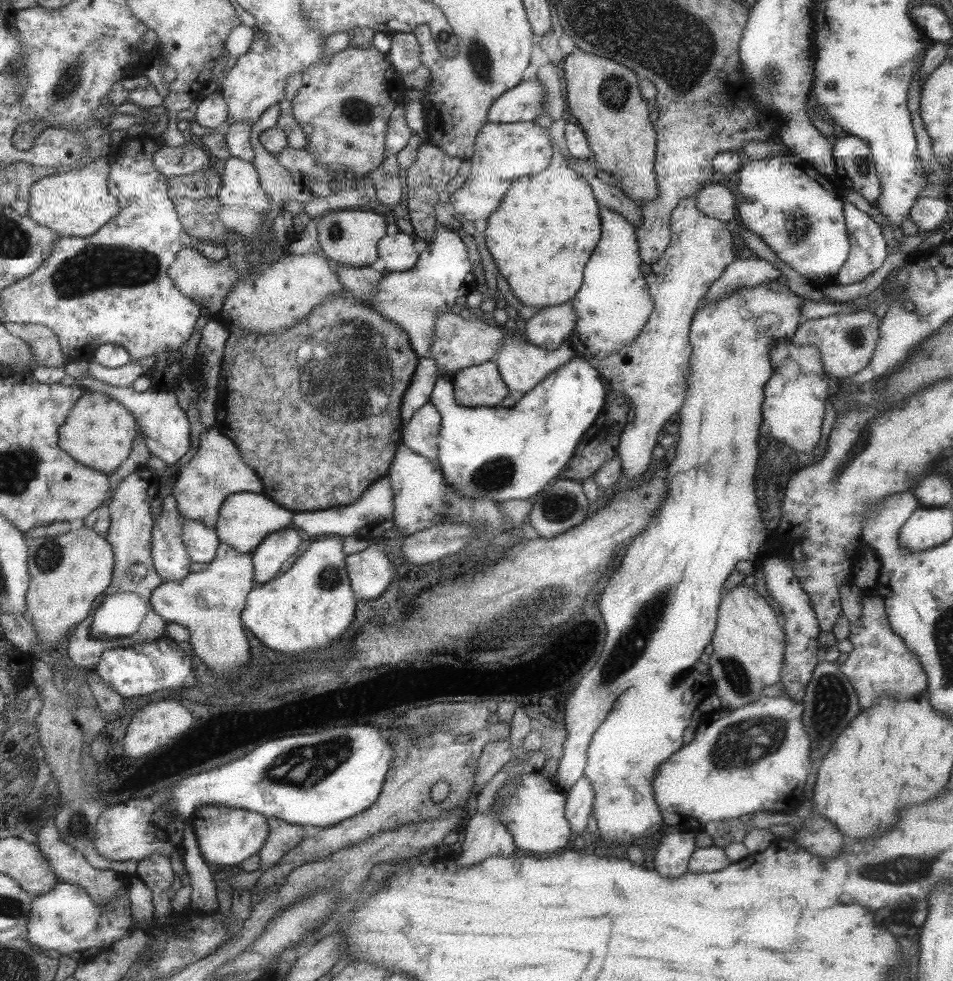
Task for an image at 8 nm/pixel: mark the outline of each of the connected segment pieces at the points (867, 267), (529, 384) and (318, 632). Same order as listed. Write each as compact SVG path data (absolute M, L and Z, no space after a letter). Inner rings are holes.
M845 199L842 209L843 218L846 218L846 233L850 237L850 257L834 281L845 286L863 281L881 267L887 252L881 226L877 226L867 214L857 210Z
M506 335L493 361L496 362L502 381L506 383L506 386L510 387L510 390L525 395L541 381L546 380L546 377L554 370L561 368L574 357L575 352L569 342L561 344L555 350L545 350L543 347L527 345L520 339L514 338L514 336Z
M337 535L323 538L319 542L313 541L289 570L247 593L245 608L241 614L242 622L267 648L283 652L287 656L301 656L307 652L325 650L325 646L335 642L341 636L341 632L349 626L356 606L351 596L352 586L349 586L348 574L345 572L346 558L341 542L343 537Z

